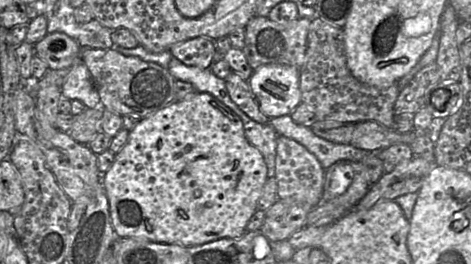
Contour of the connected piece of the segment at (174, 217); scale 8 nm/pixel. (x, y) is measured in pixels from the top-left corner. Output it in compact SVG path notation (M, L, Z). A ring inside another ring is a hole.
M195 91L183 100L175 100L166 107L142 118L130 131L128 140L116 154L113 165L102 175L102 184L109 200L110 216L117 237L137 238L164 244L197 246L222 238L240 238L257 211L257 203L268 179L267 165L261 152L246 138L241 118L211 94Z

